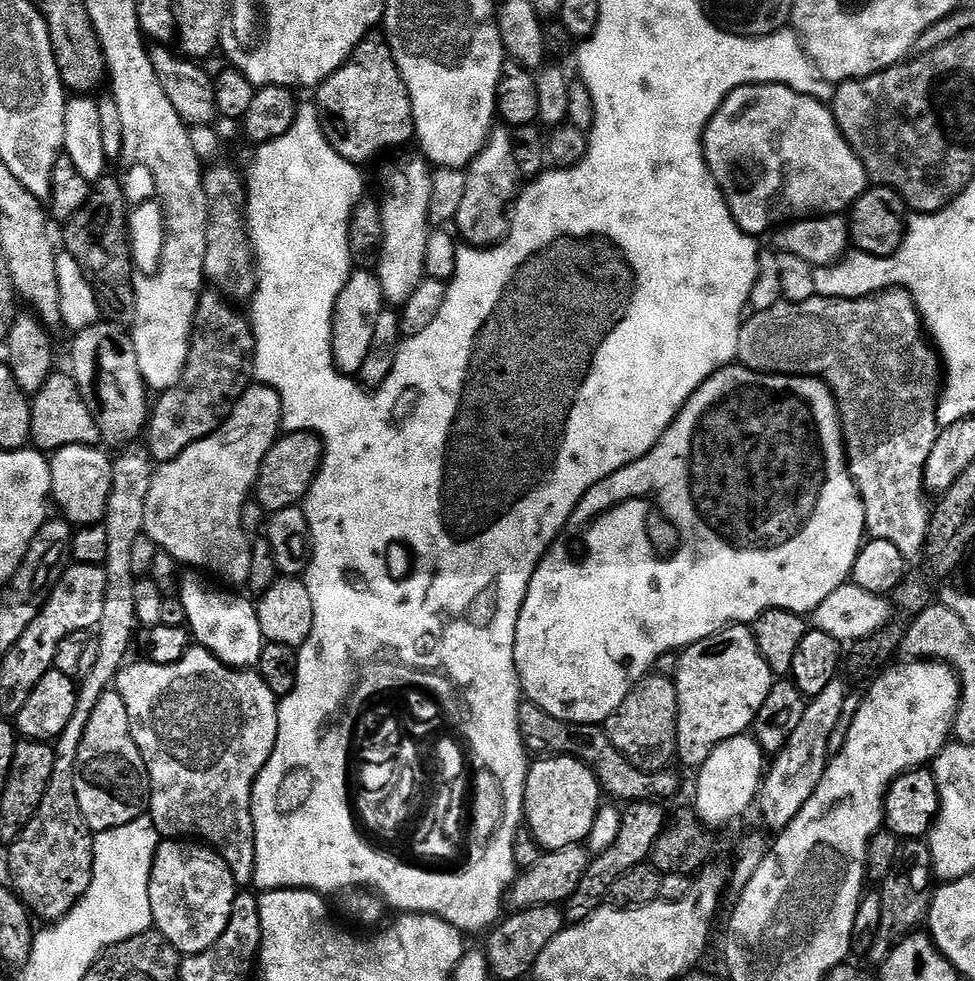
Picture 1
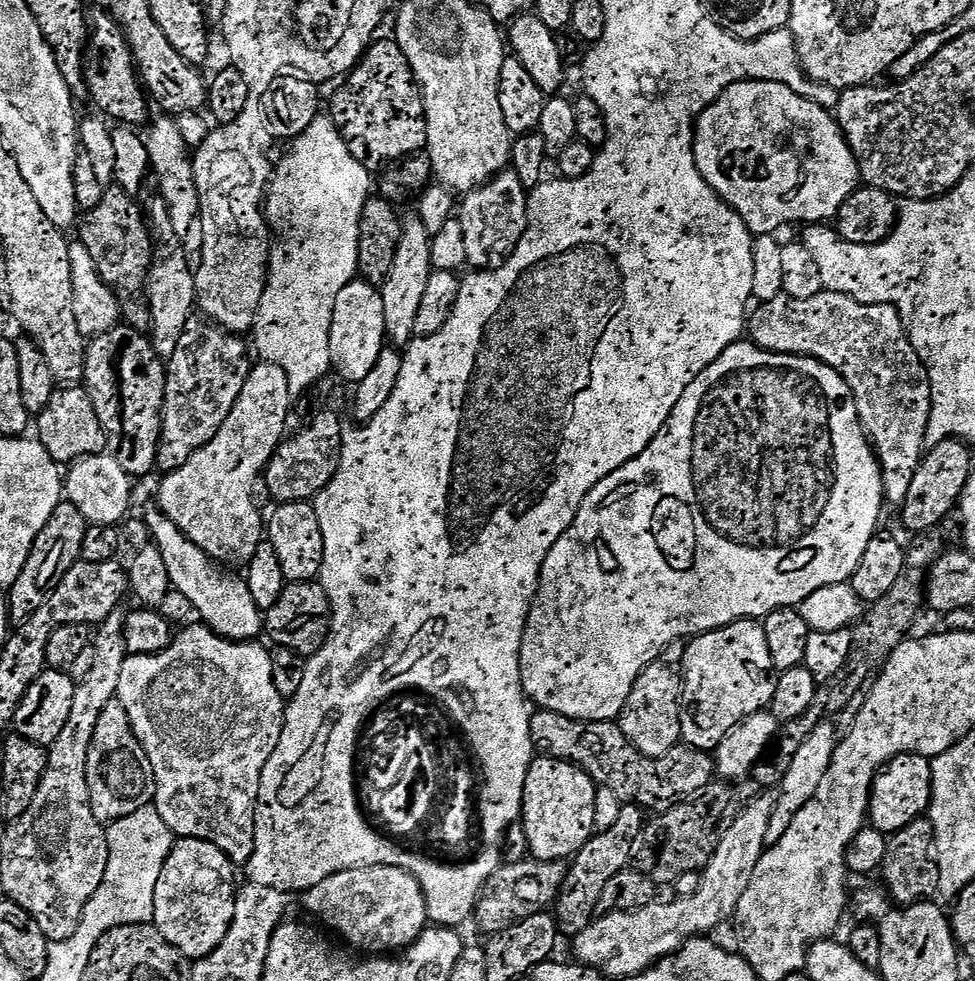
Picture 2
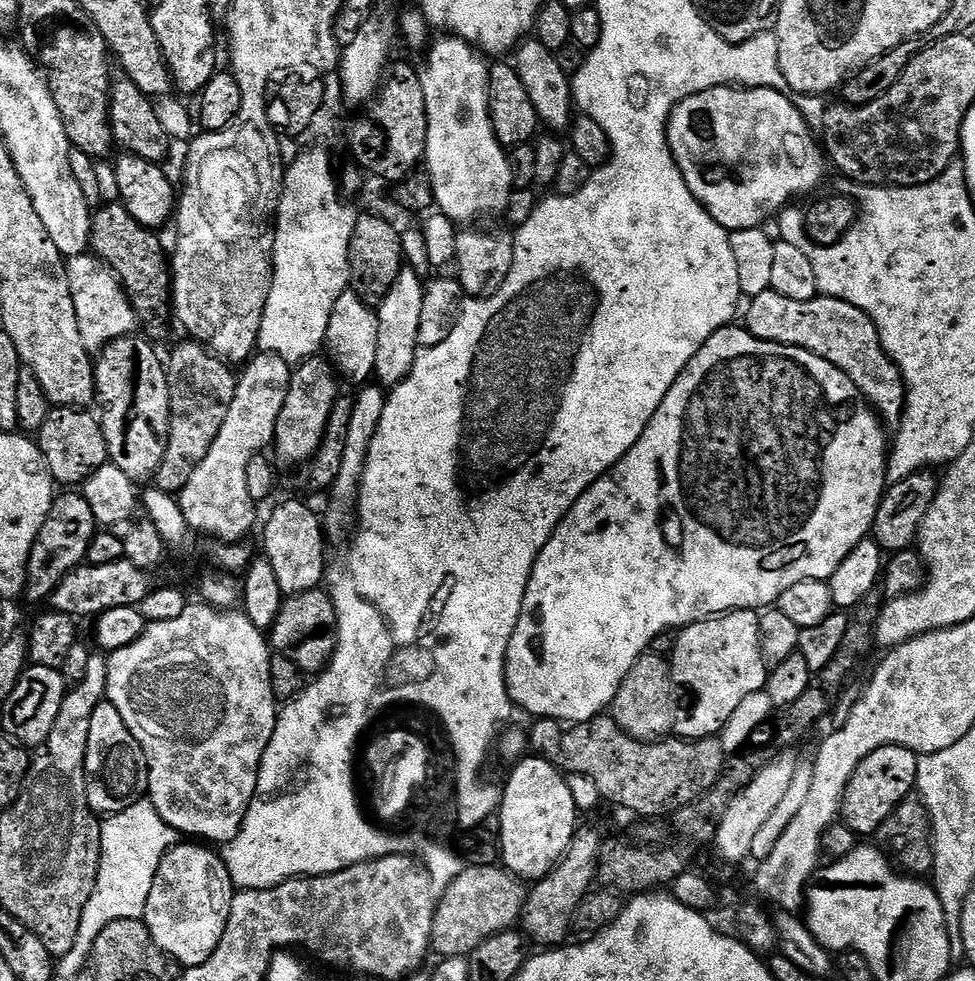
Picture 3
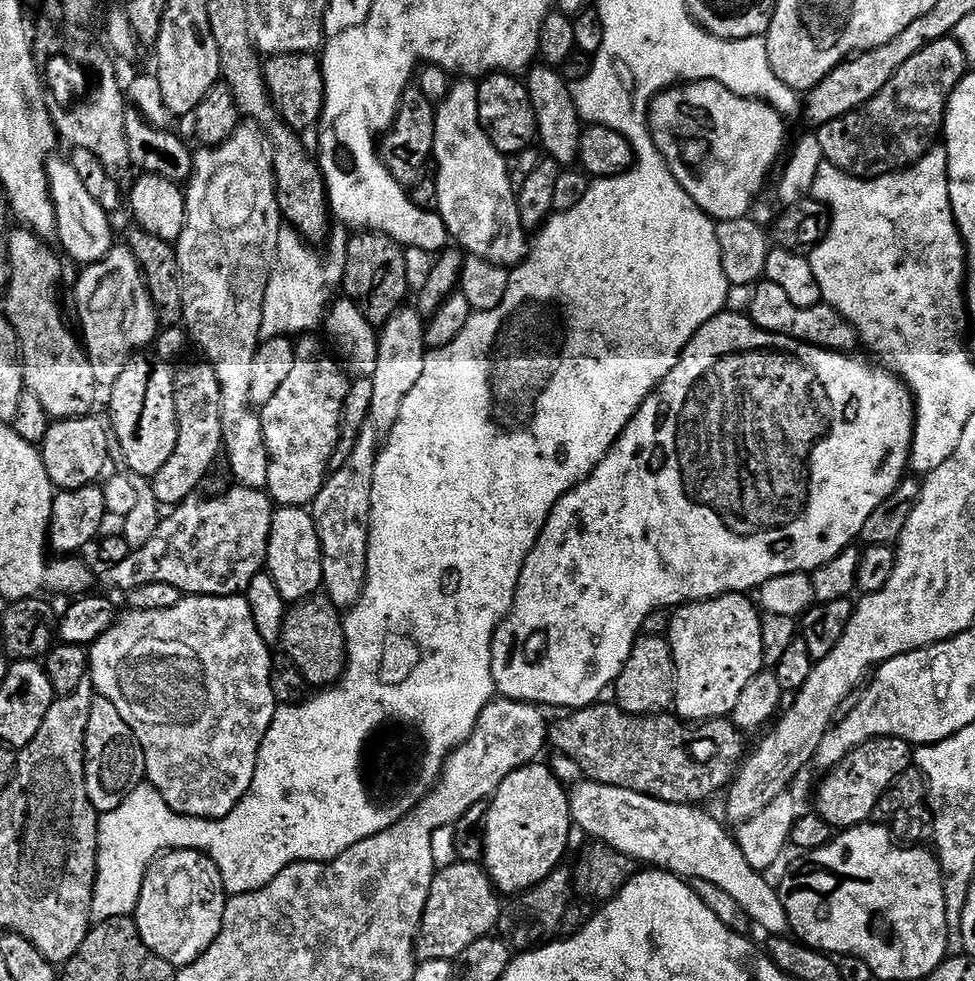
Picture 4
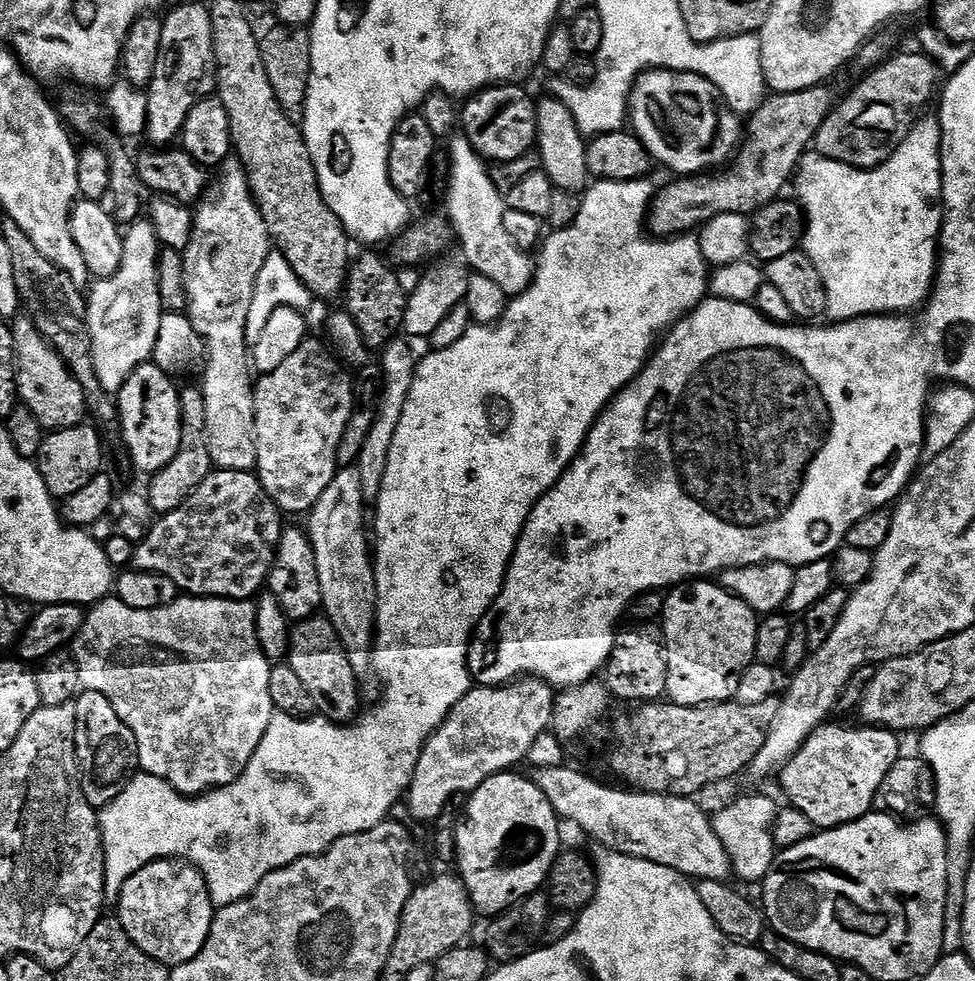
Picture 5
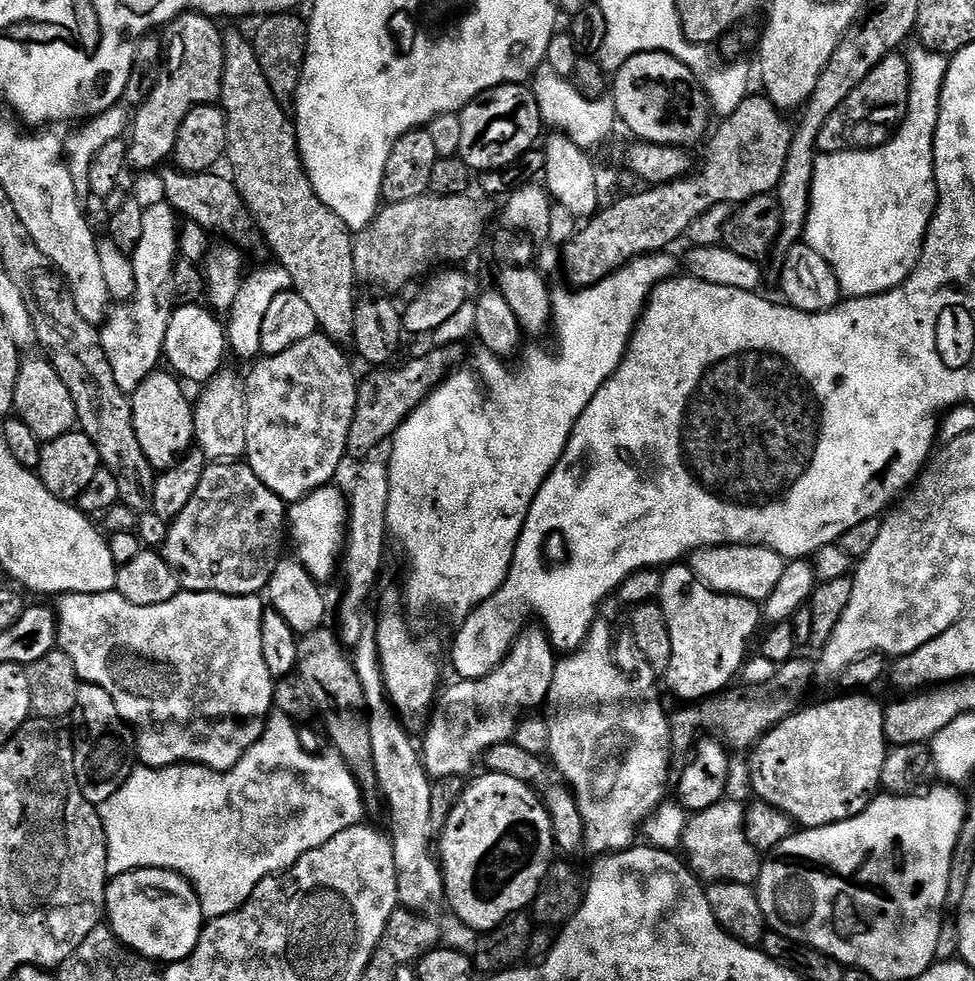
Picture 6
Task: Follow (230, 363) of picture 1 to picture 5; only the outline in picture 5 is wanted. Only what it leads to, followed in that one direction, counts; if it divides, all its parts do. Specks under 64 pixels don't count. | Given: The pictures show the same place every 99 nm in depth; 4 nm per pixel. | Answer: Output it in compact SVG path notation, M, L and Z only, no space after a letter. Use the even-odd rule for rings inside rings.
M203 387L180 388L180 413L184 419L182 446L178 446L178 454L174 454L174 462L170 462L170 466L151 473L149 480L152 481L146 487L150 506L157 514L178 510L178 506L185 504L214 471L206 440L206 398Z

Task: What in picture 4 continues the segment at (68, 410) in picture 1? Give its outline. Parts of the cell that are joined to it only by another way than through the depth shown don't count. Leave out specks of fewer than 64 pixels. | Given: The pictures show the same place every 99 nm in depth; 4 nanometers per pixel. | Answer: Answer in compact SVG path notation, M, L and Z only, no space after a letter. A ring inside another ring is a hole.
M95 415L52 422L39 449L46 474L56 490L78 490L87 484L95 484L101 479L99 476L104 467L107 469L110 464L105 431Z

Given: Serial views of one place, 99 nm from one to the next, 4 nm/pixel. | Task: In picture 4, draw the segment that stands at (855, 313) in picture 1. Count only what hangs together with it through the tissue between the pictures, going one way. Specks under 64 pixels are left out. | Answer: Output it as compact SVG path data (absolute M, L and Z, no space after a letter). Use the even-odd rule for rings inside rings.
M769 282L755 285L752 294L750 319L764 332L773 332L775 336L788 336L801 344L814 344L818 348L826 348L830 352L851 353L858 344L856 329L840 312L829 308L821 302L812 308L799 308L790 302L781 286Z

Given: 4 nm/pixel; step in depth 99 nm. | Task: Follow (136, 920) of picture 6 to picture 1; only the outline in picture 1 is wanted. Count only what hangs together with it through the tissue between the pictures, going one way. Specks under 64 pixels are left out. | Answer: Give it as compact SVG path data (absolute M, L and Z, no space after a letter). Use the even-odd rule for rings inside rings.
M172 838L165 839L161 843L156 851L156 861L152 863L152 877L148 883L146 903L152 911L155 931L166 937L175 946L177 952L184 956L196 956L199 952L204 952L210 946L214 946L218 938L222 938L232 917L232 907L238 895L238 885L235 874L220 855L213 854L204 846L187 848L184 844L187 843L177 842Z

